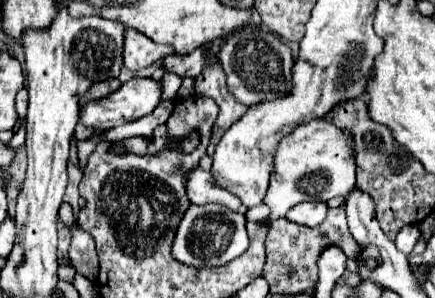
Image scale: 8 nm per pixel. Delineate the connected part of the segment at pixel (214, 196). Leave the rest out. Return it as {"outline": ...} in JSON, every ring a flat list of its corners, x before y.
{"outline":[[196,168,196,170,186,172,186,190,188,190,188,200,192,204,218,202,218,204,228,206,230,210,242,212,242,202,236,196,232,196,230,192,220,190,214,184,212,174,206,172,206,170,202,170,202,168]]}

